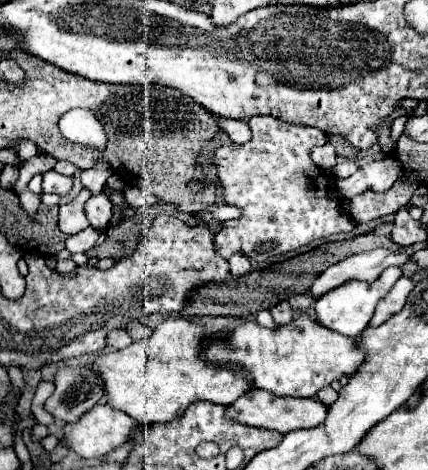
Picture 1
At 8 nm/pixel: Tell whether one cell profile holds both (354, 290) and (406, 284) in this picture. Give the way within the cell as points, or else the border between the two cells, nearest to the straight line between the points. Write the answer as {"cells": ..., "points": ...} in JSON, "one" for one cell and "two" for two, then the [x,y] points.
{"cells":"two","points":[[367,327],[374,316],[378,303],[391,293],[395,284],[403,276]]}

